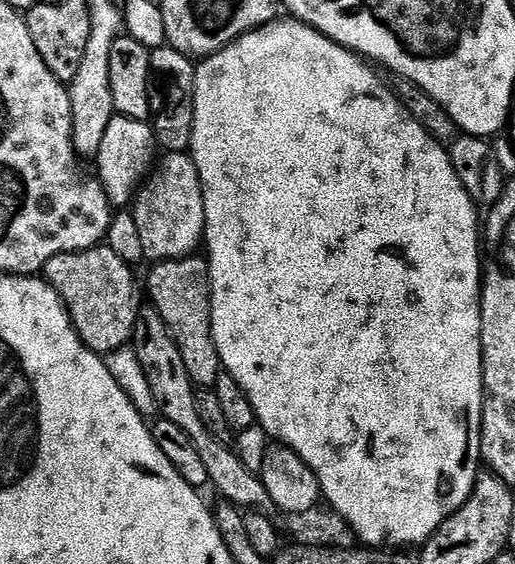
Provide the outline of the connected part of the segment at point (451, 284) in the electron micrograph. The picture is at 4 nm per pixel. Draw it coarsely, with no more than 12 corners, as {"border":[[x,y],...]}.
{"border":[[357,54],[194,69],[212,337],[368,547],[476,486],[482,221]]}

